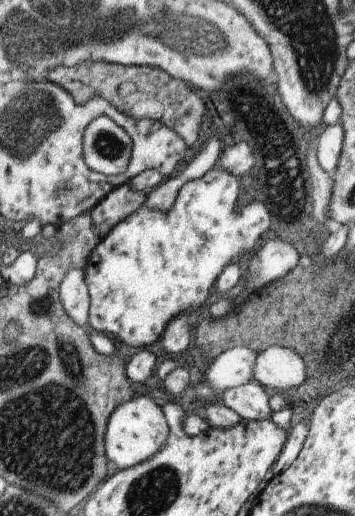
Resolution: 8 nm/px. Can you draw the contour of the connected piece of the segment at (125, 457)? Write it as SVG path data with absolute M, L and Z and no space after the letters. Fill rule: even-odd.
M145 396L134 397L113 411L105 432L105 453L119 470L126 470L151 459L167 441L169 427L161 406Z

